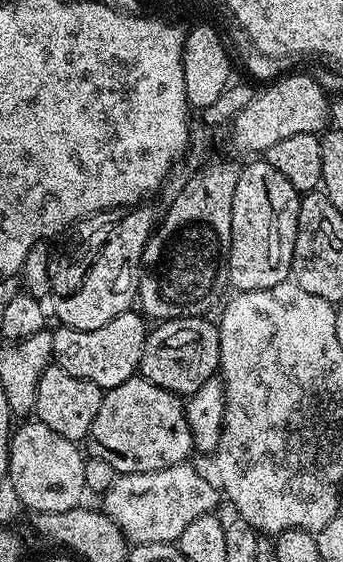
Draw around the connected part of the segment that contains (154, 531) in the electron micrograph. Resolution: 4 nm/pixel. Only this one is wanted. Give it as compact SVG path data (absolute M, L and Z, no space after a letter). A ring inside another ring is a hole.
M186 462L158 472L126 472L118 475L117 481L103 493L105 515L117 523L130 545L172 544L195 518L208 516L216 509L213 507L219 492L214 481L191 465Z

